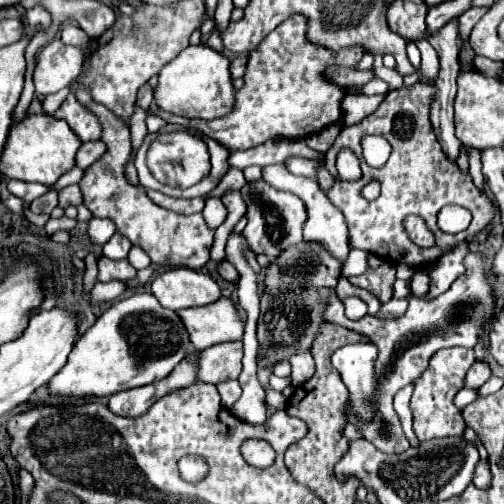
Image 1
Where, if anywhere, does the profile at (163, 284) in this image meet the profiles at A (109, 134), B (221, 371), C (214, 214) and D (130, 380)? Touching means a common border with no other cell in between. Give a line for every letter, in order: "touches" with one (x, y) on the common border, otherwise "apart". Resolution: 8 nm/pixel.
A: touches (184, 266)
B: apart
C: apart
D: touches (161, 304)

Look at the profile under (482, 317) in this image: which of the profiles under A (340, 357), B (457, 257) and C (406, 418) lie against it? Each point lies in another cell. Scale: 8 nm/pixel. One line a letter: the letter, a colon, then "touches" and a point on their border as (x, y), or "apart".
A: touches (377, 353)
B: touches (445, 290)
C: touches (401, 386)

